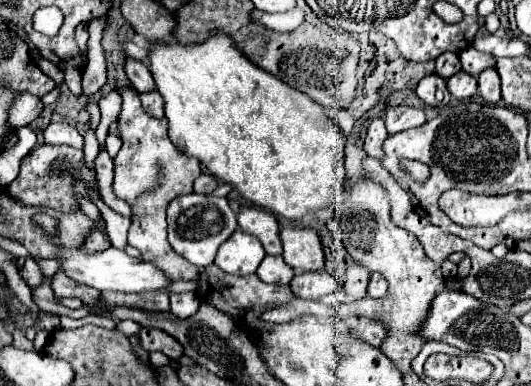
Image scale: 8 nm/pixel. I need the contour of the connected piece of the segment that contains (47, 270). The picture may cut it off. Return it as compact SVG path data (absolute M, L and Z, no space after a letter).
M39 259L37 260L40 266L43 278L52 277L60 268L60 261L51 259Z

